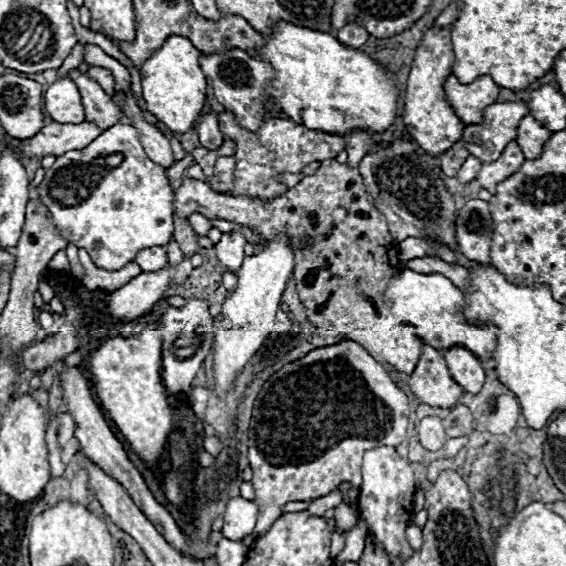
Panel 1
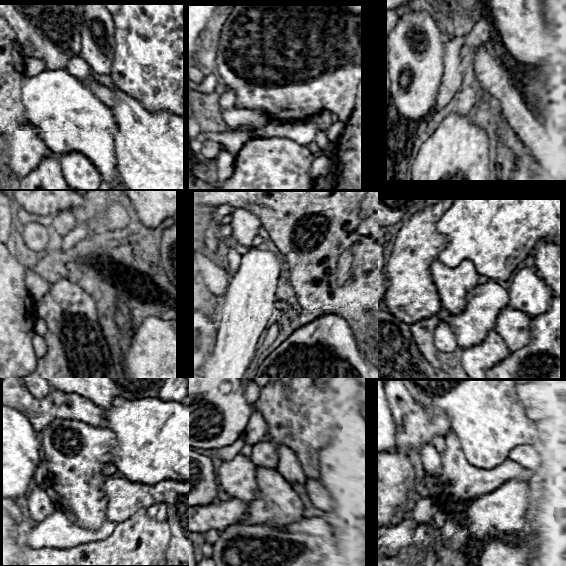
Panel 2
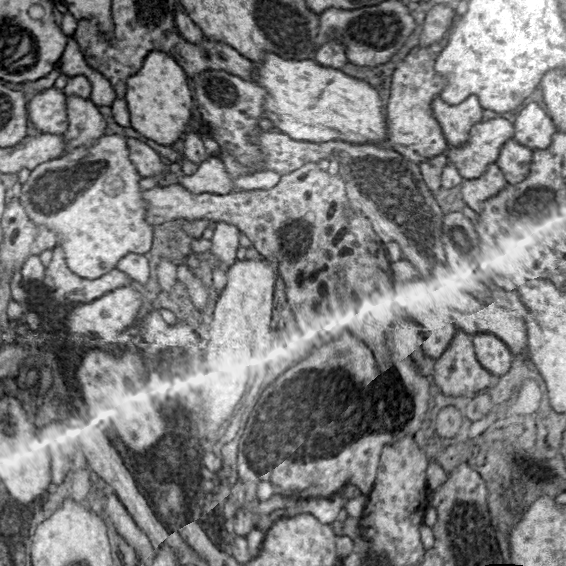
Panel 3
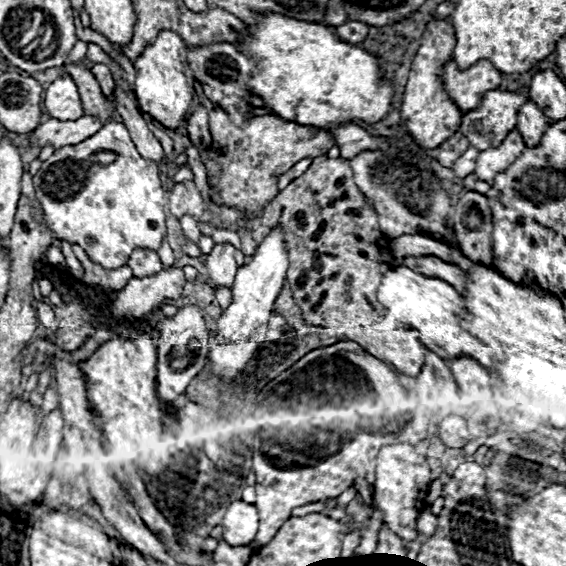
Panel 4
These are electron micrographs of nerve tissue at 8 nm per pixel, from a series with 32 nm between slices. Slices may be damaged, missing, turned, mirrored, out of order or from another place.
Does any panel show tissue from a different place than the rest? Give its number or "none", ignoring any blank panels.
none

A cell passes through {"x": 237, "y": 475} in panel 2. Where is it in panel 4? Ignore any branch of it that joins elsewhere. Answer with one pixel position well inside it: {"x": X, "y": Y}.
{"x": 63, "y": 100}

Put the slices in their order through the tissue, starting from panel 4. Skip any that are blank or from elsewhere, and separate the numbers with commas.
4, 1, 3, 2

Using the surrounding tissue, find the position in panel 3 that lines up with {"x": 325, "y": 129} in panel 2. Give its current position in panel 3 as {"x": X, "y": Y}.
{"x": 347, "y": 506}

